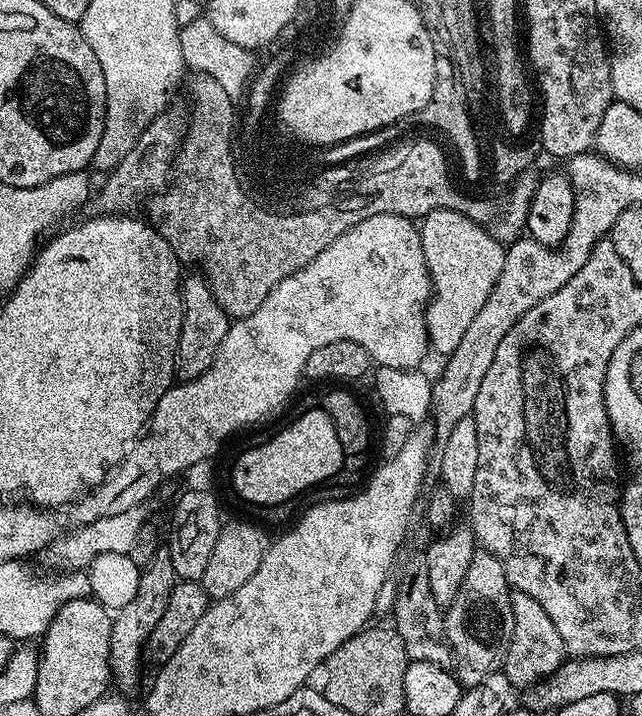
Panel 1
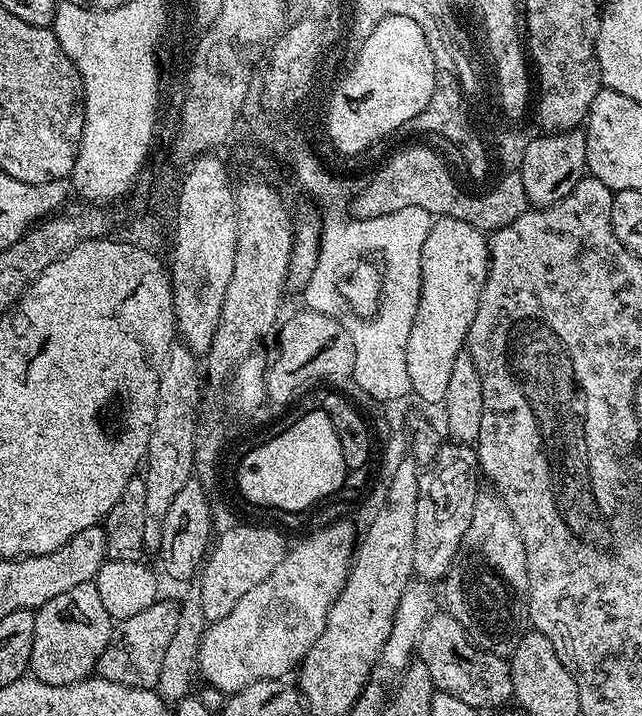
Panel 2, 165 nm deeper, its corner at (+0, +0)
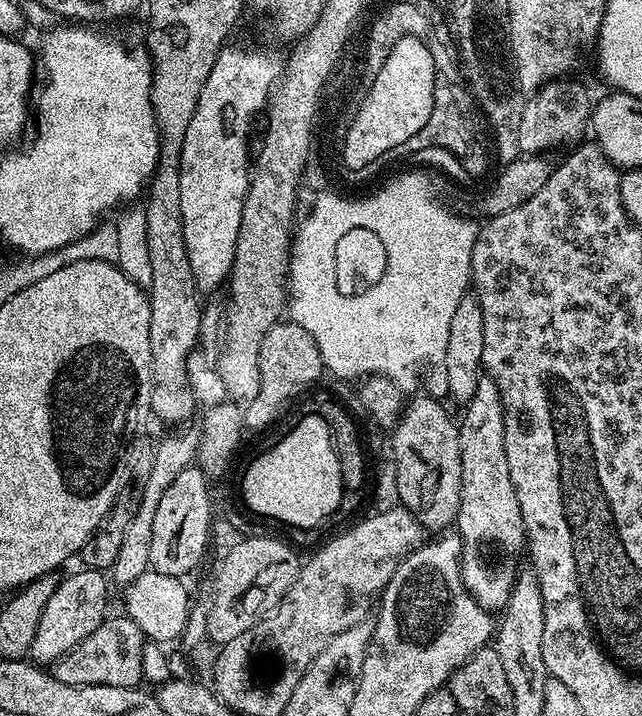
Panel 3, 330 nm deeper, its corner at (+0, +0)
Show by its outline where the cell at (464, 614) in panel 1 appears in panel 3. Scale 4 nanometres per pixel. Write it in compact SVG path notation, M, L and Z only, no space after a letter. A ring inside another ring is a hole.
M487 374L481 375L478 390L474 390L474 398L467 401L465 408L468 409L465 410L464 417L459 417L458 420L458 446L462 450L462 494L454 525L460 537L460 573L464 589L471 594L474 602L478 602L478 606L482 606L487 612L496 614L510 602L510 594L514 590L518 575L516 555L525 551L526 529L518 494L510 478L510 462L506 462L502 398L498 394L498 386L494 386Z

